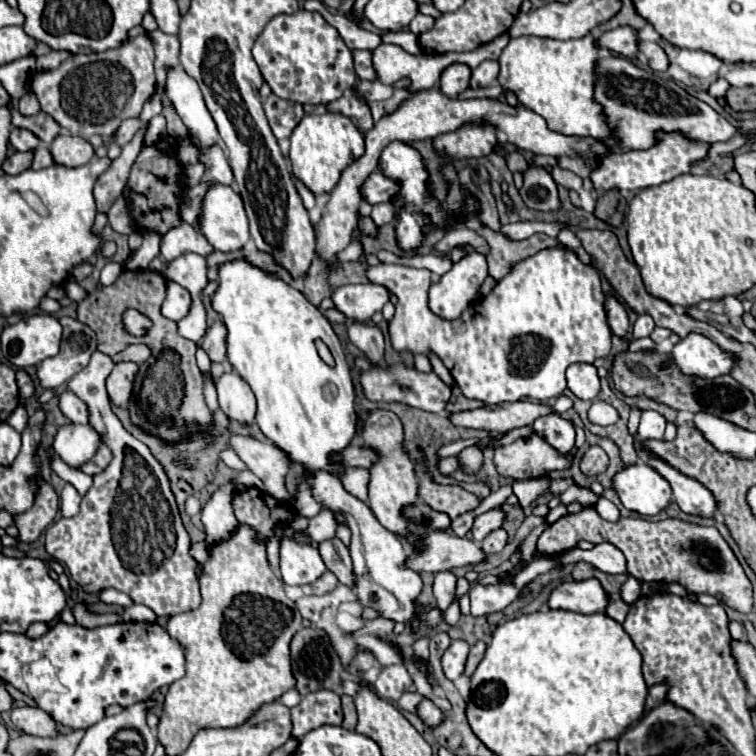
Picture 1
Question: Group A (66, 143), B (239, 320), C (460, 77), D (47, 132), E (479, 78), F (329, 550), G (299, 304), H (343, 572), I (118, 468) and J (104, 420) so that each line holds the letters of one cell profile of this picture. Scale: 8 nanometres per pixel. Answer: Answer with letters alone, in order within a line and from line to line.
A
B G
C
D
E
F H
I J

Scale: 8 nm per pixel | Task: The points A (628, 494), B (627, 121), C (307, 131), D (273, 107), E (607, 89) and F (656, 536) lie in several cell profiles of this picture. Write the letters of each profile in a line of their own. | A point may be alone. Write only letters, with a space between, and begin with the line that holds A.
A
B E
C
D
F

